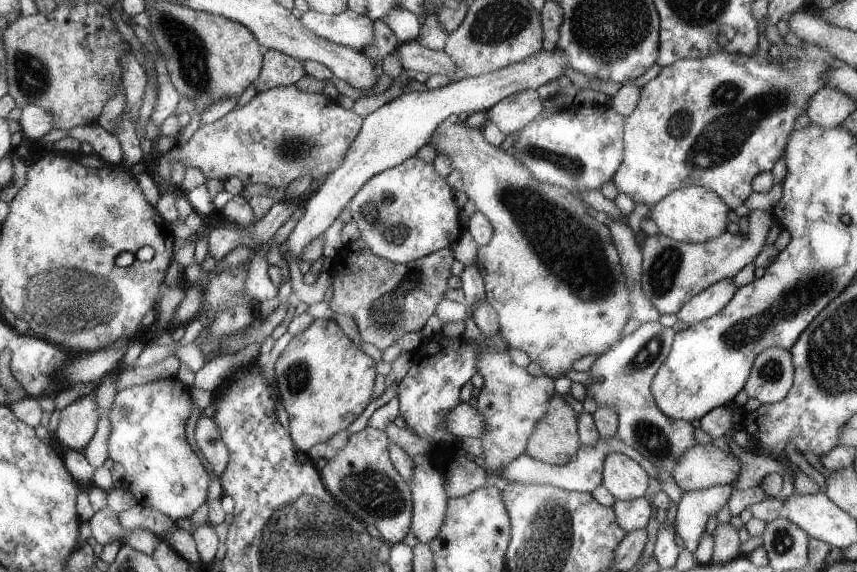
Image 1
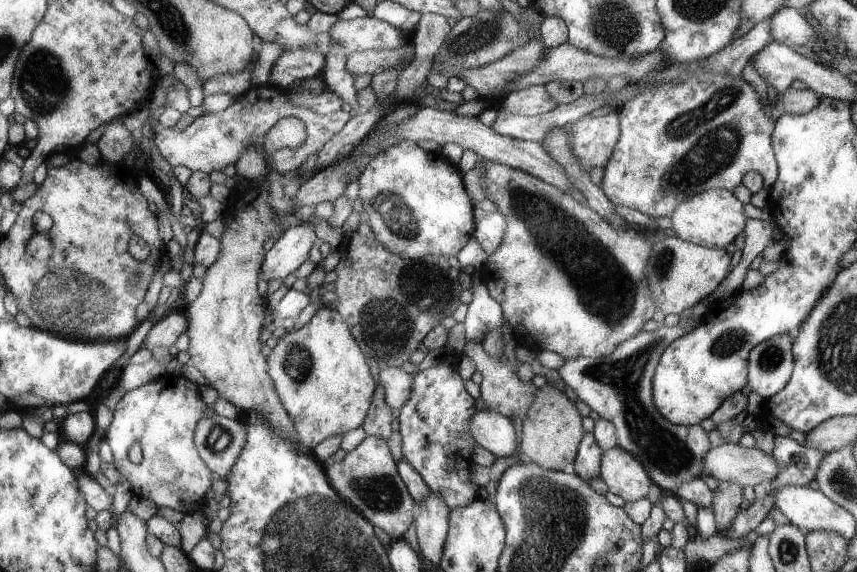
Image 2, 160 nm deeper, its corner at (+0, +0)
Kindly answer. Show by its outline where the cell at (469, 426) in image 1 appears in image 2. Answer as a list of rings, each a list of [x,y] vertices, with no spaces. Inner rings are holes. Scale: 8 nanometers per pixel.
[[[480,411],[469,427],[477,444],[497,459],[511,459],[519,454],[518,432],[510,417],[498,411]]]

